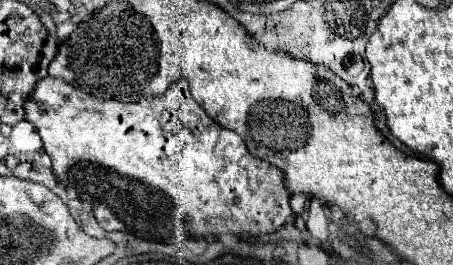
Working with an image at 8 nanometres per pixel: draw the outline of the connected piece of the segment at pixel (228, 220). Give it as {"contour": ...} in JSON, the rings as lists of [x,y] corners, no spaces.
{"contour":[[[47,76],[47,78],[37,82],[37,86],[33,90],[33,98],[35,100],[25,100],[25,120],[35,124],[37,132],[43,140],[43,148],[53,160],[53,172],[57,174],[57,178],[65,186],[69,186],[69,190],[73,194],[77,194],[77,198],[81,198],[83,202],[89,202],[93,206],[93,214],[95,214],[95,218],[97,218],[97,222],[101,224],[103,230],[121,230],[121,232],[135,234],[139,238],[171,244],[171,242],[175,242],[177,234],[187,236],[187,238],[205,238],[205,236],[213,238],[215,234],[263,236],[263,234],[271,234],[273,230],[283,226],[287,216],[291,216],[289,190],[285,188],[281,168],[273,168],[273,164],[269,164],[265,160],[257,160],[255,156],[251,156],[249,150],[245,148],[245,142],[241,140],[241,136],[237,132],[225,130],[213,118],[209,118],[207,112],[193,100],[193,96],[187,88],[187,80],[183,80],[183,78],[177,80],[161,96],[155,96],[155,98],[151,96],[151,98],[137,100],[137,102],[119,102],[119,100],[99,100],[97,96],[89,96],[89,94],[65,84],[63,80]]]}

